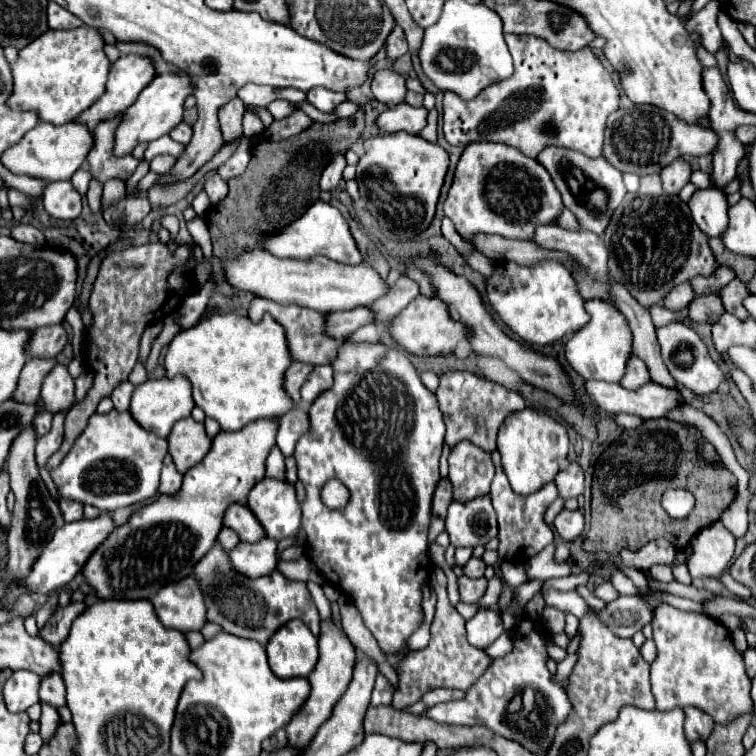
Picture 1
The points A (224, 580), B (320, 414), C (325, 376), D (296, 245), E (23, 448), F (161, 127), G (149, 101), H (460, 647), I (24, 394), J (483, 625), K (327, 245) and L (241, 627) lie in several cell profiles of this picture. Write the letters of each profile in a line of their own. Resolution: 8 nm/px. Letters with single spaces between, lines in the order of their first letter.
A L
B
C
D K
E
F G
H
I
J

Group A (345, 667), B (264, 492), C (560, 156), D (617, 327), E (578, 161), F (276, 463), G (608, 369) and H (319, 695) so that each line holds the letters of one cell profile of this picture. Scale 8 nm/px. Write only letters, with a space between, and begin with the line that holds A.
A H
B
C E
D G
F

